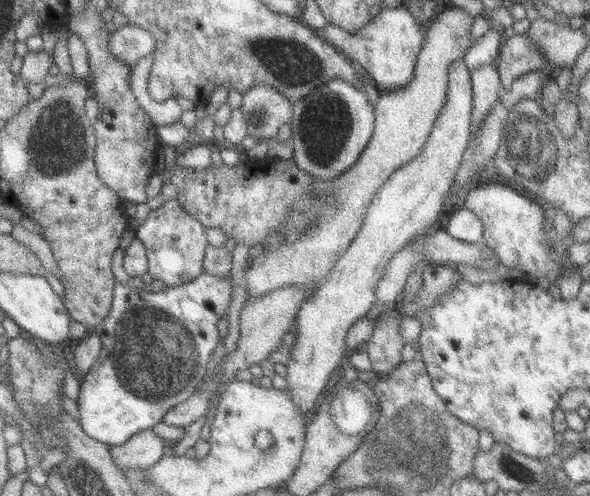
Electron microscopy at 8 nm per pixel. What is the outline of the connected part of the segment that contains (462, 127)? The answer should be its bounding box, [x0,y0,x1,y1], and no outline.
[286,59,472,415]

